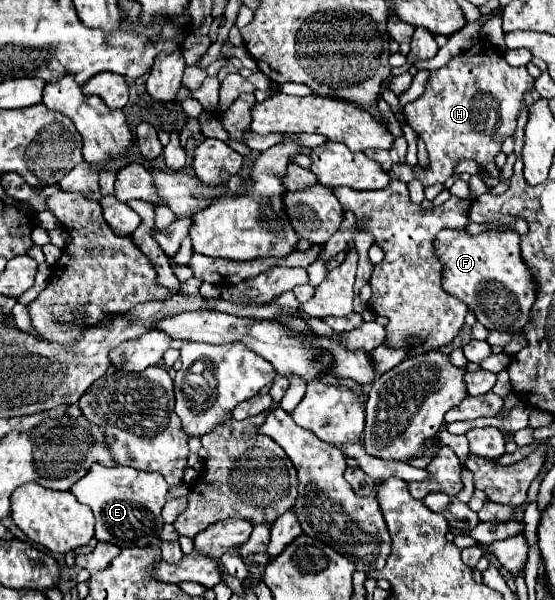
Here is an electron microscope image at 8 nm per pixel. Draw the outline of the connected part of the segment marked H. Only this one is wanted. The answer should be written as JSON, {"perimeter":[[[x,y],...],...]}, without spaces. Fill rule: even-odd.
{"perimeter":[[[487,42],[487,48],[483,44],[477,44],[469,50],[465,50],[463,54],[455,56],[451,64],[433,70],[429,84],[423,92],[423,96],[419,96],[415,102],[409,102],[403,108],[403,114],[407,118],[407,124],[425,140],[427,144],[427,154],[429,154],[429,164],[423,168],[419,164],[411,166],[407,162],[403,164],[395,164],[393,166],[393,176],[397,180],[403,182],[411,182],[411,180],[419,180],[423,186],[431,186],[437,182],[447,182],[453,174],[459,162],[463,160],[475,160],[475,162],[491,162],[491,166],[495,166],[493,158],[495,154],[501,150],[501,144],[505,138],[513,136],[515,128],[517,128],[517,116],[519,112],[525,108],[525,92],[533,88],[533,78],[529,76],[525,66],[513,68],[509,66],[501,52],[497,52],[493,48],[493,44]]]}

